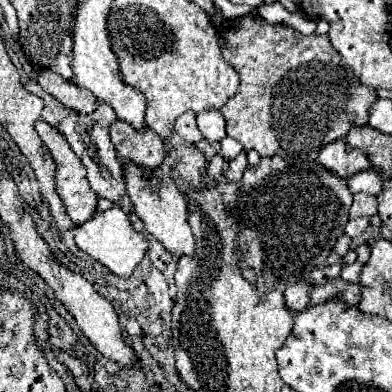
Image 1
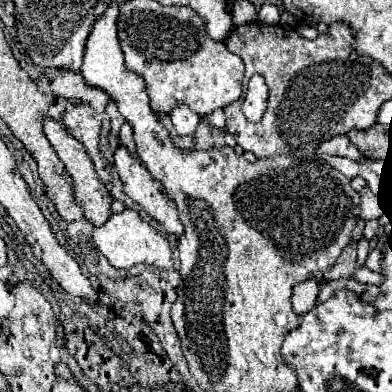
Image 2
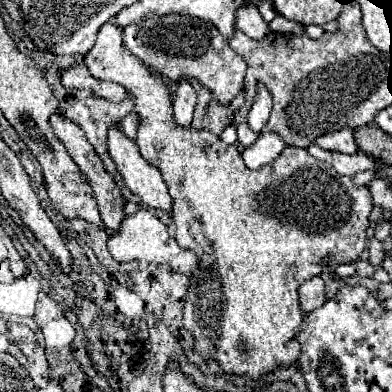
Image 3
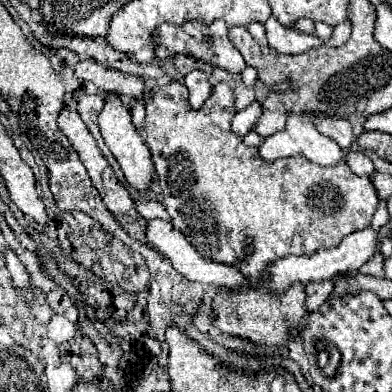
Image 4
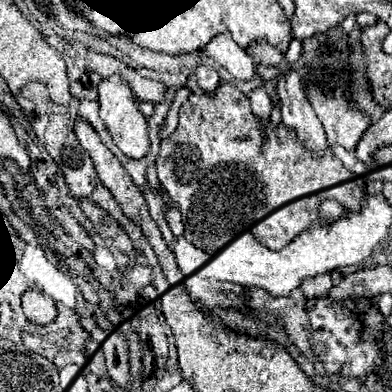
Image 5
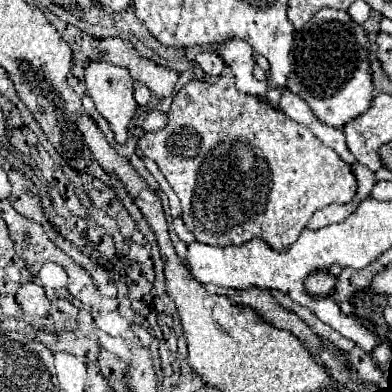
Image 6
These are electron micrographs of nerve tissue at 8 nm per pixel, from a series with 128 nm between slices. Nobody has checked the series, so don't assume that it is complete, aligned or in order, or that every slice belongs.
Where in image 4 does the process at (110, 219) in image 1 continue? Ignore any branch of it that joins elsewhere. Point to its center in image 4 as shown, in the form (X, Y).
(164, 237)

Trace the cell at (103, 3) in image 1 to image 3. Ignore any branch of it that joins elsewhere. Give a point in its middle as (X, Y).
(260, 235)

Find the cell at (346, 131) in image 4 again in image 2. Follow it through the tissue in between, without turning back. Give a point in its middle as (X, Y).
(339, 146)

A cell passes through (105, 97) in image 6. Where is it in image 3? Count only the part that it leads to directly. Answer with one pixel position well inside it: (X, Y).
(145, 180)

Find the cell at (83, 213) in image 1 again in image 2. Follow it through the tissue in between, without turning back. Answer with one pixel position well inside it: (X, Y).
(96, 200)

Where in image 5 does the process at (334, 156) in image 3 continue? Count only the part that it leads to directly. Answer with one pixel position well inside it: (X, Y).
(297, 111)

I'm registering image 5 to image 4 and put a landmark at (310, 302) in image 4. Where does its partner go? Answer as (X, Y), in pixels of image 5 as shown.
(305, 295)

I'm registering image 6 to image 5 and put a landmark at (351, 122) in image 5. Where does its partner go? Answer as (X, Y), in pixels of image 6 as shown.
(345, 114)

